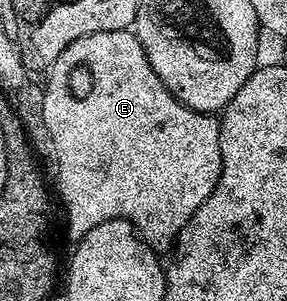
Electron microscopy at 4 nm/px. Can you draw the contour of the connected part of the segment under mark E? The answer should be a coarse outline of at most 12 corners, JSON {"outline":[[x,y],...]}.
{"outline":[[128,29],[74,39],[42,115],[73,242],[163,251],[222,175],[220,123]]}

